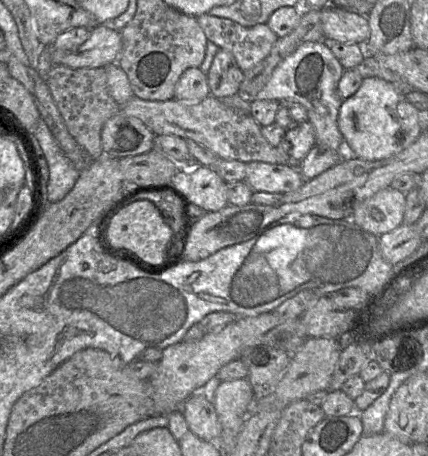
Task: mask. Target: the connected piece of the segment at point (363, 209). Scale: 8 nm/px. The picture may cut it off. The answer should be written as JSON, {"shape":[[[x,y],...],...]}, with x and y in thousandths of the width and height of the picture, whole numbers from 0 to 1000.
{"shape":[[[902,410],[820,450],[818,482],[848,504],[888,520],[942,489],[949,423]]]}

